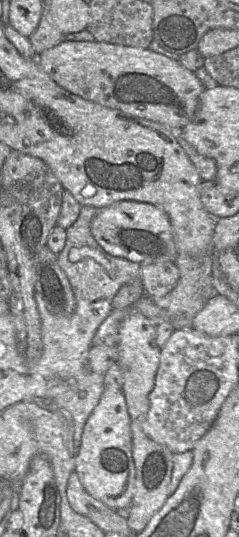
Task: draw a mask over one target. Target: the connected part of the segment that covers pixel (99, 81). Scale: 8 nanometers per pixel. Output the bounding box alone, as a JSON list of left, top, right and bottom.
[35,40,205,131]

